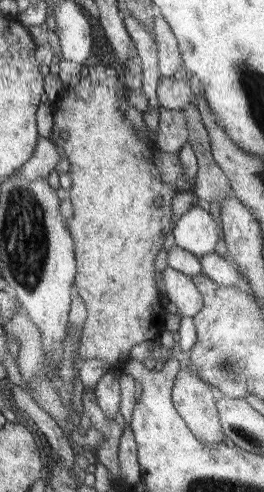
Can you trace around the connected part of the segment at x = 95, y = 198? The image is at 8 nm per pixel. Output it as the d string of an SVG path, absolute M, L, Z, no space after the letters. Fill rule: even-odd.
M90 67L86 77L81 78L76 86L63 91L54 104L52 130L56 138L55 146L62 148L69 162L71 185L68 198L72 204L72 217L67 220L66 230L74 240L74 294L80 296L87 310L77 354L81 361L100 358L118 371L118 366L129 357L134 344L154 340L159 335L156 326L160 324L158 312L161 301L155 286L154 259L163 245L164 237L174 225L170 201L177 193L188 193L194 207L199 199L193 192L195 183L183 175L180 164L176 164L176 184L168 184L164 178L146 172L156 166L144 156L148 148L140 142L138 132L123 117L120 110L122 104L116 99L116 78L118 74L112 67ZM59 132L68 134L66 140L58 137ZM157 197L162 197L160 208L154 206Z

